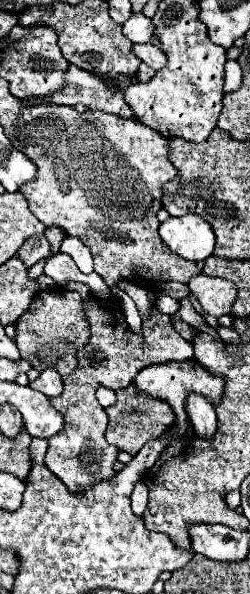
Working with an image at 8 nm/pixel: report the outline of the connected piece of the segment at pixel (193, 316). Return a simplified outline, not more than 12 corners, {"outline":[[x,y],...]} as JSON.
{"outline":[[188,297],[180,301],[181,307],[173,318],[179,318],[216,339],[216,330],[196,312]]}

